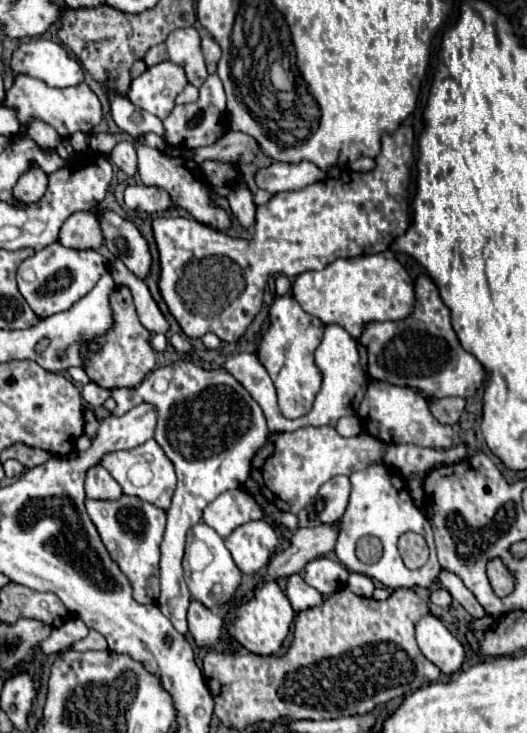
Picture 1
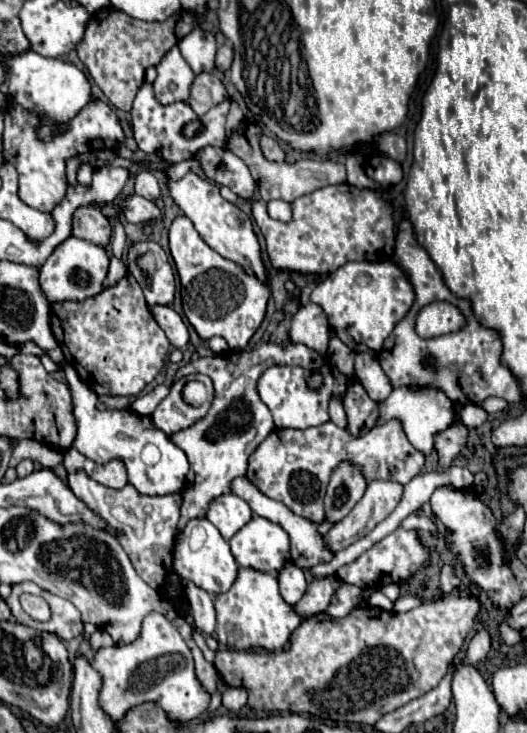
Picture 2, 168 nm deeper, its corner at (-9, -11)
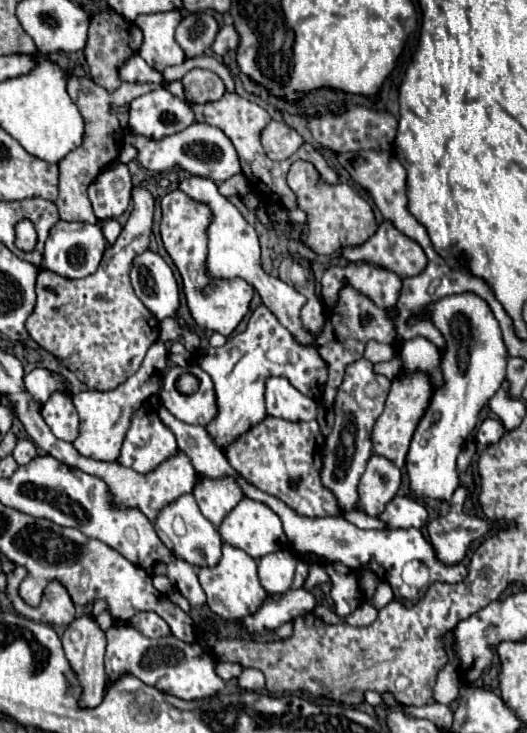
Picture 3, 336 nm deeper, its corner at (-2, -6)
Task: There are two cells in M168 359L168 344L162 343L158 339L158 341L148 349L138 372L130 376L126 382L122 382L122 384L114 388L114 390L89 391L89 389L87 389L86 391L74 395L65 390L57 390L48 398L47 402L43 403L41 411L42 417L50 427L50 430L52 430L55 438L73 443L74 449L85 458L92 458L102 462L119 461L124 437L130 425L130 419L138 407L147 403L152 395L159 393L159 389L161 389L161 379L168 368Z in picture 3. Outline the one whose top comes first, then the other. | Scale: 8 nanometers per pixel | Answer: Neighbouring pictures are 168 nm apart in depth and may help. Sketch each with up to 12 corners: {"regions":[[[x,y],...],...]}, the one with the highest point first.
{"regions":[[[168,344],[150,346],[114,390],[73,395],[74,449],[119,461],[132,415],[157,395]],[[54,392],[41,413],[55,438],[74,443],[80,417],[70,392]]]}

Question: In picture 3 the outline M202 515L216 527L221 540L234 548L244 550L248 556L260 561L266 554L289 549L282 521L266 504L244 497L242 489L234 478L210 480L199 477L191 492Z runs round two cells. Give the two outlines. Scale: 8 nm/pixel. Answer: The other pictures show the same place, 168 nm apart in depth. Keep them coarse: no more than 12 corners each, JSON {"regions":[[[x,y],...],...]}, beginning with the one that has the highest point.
{"regions":[[[199,477],[191,494],[216,529],[244,497],[232,477]],[[242,497],[217,530],[260,561],[289,549],[282,521]]]}

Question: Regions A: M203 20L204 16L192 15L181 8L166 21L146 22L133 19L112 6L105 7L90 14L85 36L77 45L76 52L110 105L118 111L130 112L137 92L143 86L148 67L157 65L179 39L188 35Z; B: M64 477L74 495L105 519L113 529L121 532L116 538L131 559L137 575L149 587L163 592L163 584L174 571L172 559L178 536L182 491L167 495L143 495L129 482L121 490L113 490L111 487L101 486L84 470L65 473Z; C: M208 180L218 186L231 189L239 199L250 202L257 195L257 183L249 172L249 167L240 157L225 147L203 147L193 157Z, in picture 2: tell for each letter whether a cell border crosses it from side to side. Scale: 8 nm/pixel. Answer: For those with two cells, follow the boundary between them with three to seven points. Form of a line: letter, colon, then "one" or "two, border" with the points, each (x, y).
A: one
B: one
C: one

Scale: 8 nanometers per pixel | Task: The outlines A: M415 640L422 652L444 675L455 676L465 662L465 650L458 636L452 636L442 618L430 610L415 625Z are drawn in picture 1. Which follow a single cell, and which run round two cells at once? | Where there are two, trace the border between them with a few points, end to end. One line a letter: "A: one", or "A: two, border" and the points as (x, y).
A: one

